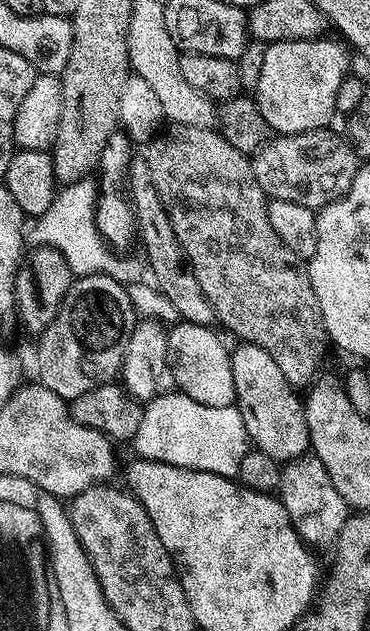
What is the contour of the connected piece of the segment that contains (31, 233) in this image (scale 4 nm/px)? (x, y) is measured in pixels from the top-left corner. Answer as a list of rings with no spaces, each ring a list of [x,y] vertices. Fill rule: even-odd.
[[[89,177],[62,186],[47,211],[32,222],[33,227],[26,228],[23,235],[24,246],[28,250],[38,249],[41,246],[51,246],[59,250],[67,259],[67,265],[75,277],[103,273],[111,275],[124,285],[140,283],[145,277],[144,262],[140,258],[125,257],[129,255],[113,252],[102,239],[97,227],[98,192],[98,184]]]

